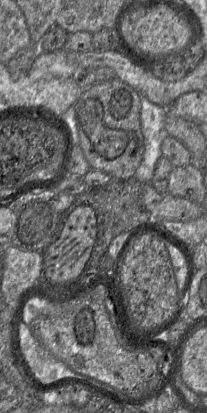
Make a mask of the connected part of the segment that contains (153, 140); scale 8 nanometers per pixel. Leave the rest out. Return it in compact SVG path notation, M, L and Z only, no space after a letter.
M142 97L140 118L145 151L134 177L143 184L148 184L154 179L157 161L162 156L162 142L169 136L166 131L167 114L166 107Z

